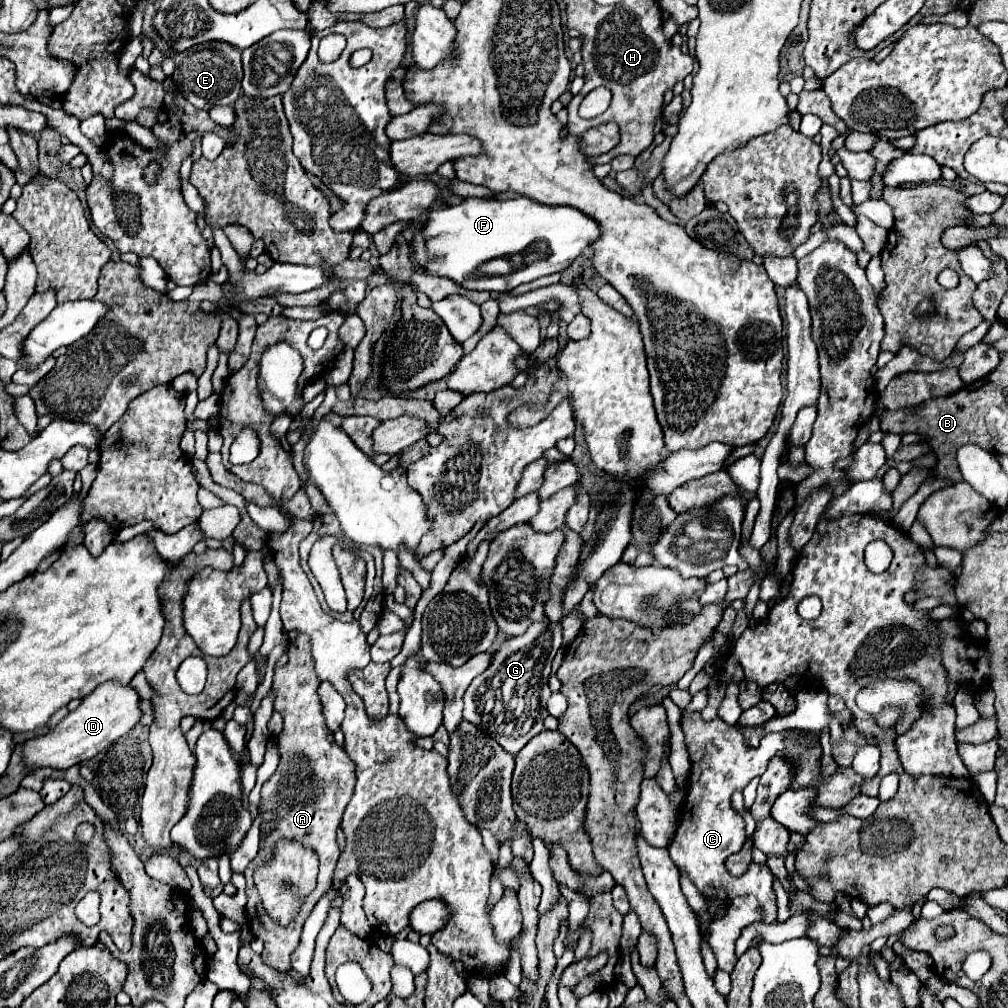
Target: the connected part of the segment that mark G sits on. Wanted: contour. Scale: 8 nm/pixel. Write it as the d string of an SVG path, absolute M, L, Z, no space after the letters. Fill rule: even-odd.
M536 622L532 624L524 636L510 638L508 642L502 644L502 648L494 654L490 668L472 680L464 694L464 718L484 730L490 738L494 738L504 750L510 754L518 754L530 738L540 734L544 730L544 720L548 718L548 698L550 698L550 688L548 688L548 676L550 676L550 664L562 644L562 630L560 624L548 624Z

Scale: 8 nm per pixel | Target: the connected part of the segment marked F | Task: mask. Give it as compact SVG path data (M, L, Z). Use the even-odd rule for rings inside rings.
M526 196L512 200L496 198L466 198L458 206L446 206L432 210L426 222L426 228L414 236L416 262L424 266L430 274L448 276L454 282L462 284L468 290L490 290L490 292L510 292L512 288L532 282L540 276L566 270L596 238L600 236L600 224L572 206L548 206ZM494 258L504 258L510 264L510 272L504 276L484 276L478 274L478 268Z

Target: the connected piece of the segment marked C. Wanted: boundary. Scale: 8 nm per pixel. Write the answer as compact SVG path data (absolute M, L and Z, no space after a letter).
M688 712L682 714L680 718L680 728L684 732L684 742L690 754L690 778L688 778L688 800L686 808L690 814L690 824L678 828L672 844L668 846L670 858L674 860L676 866L680 866L698 892L704 898L736 898L744 894L756 896L760 902L762 910L762 922L764 924L776 924L778 922L778 910L776 910L776 894L772 890L772 874L766 866L752 864L748 872L740 878L734 878L726 872L724 860L738 852L742 844L746 842L746 822L740 812L732 808L732 794L736 790L746 788L746 784L754 778L764 774L768 760L776 752L786 752L790 746L790 738L798 740L798 746L804 750L814 750L822 748L820 746L820 736L812 732L802 732L802 730L784 730L776 734L768 734L762 738L758 748L744 748L742 734L734 728L728 726L722 720L712 720L706 722L700 718L700 712Z

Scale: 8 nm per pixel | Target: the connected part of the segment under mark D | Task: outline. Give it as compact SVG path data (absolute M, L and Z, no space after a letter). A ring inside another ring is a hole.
M108 680L100 684L90 696L86 696L78 706L78 710L70 712L60 722L60 726L50 730L46 736L28 740L24 744L24 762L30 770L38 770L46 766L66 770L102 752L108 744L112 744L122 734L132 730L140 722L140 718L142 718L142 708L140 708L138 690L130 682L124 684L124 682Z

